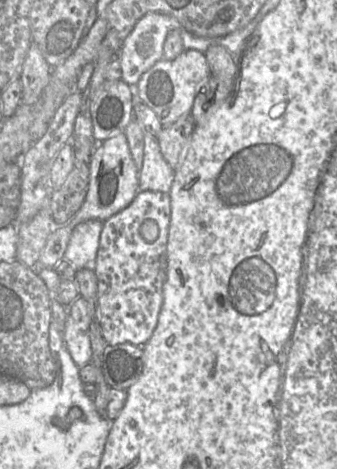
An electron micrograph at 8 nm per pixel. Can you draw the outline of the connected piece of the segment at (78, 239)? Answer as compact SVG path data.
M88 220L73 229L63 259L76 271L84 268L94 271L103 223Z

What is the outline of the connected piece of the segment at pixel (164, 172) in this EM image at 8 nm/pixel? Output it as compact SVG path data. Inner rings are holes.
M145 133L144 157L139 172L139 191L169 193L175 177L175 170L163 157L155 136Z

